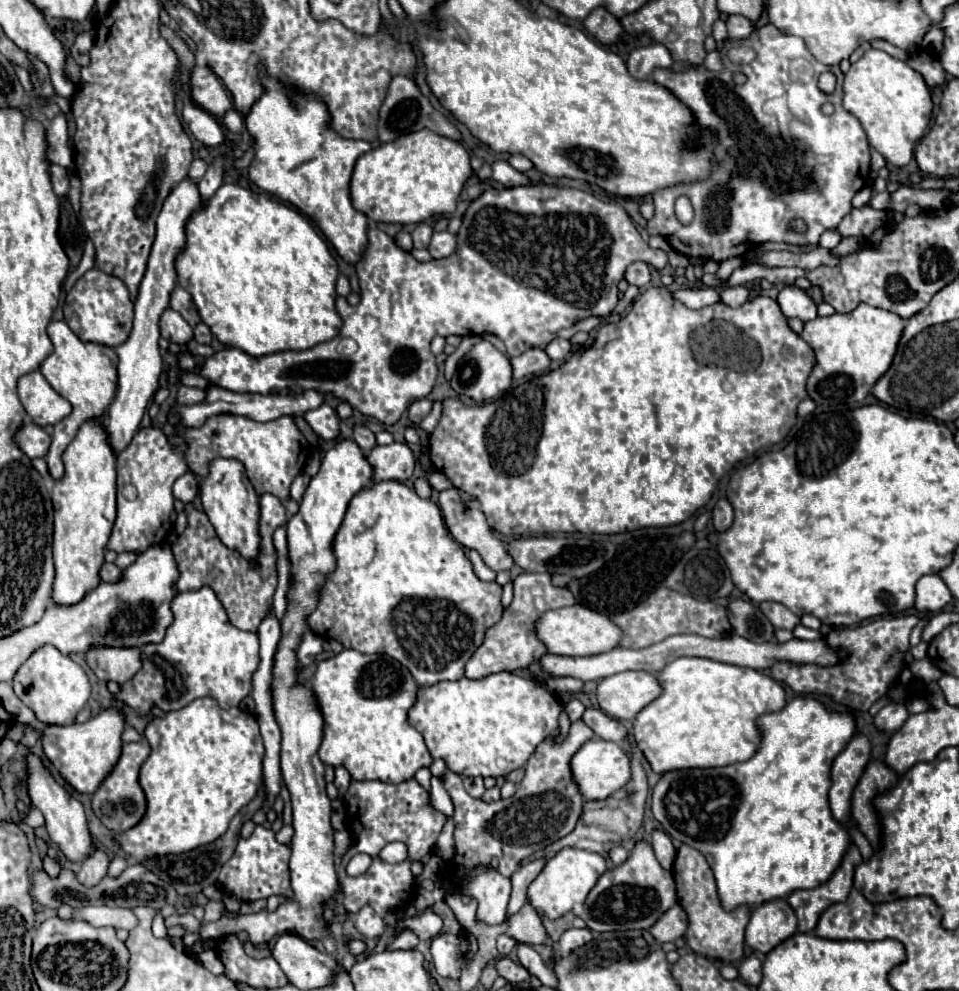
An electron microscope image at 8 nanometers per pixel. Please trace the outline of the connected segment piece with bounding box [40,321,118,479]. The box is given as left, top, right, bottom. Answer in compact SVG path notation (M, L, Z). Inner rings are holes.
M50 321L48 335L52 339L54 351L42 361L40 373L52 385L52 389L58 395L62 395L64 399L68 399L70 405L72 405L72 413L54 425L52 443L50 443L50 449L44 457L48 471L50 471L50 477L60 479L64 475L64 465L62 465L60 455L68 447L68 443L74 439L78 427L84 421L106 413L108 405L114 399L114 387L116 387L116 381L118 381L118 373L116 373L118 355L112 347L78 339L64 321Z

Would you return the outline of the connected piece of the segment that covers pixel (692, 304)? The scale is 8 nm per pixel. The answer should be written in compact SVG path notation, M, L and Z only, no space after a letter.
M700 287L700 289L674 291L674 297L680 299L690 309L702 309L702 307L718 303L720 301L720 293L722 293L722 289L716 289L716 287L706 287L706 289Z

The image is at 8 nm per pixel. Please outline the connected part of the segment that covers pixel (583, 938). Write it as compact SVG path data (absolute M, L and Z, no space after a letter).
M572 927L572 929L564 931L558 941L560 949L556 953L556 959L560 959L562 955L568 955L570 951L574 951L574 947L582 947L582 943L588 943L590 939L592 939L592 931L588 927L584 927L584 929Z

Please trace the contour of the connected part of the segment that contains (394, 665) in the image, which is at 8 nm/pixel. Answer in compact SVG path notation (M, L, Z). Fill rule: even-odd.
M344 649L342 653L318 663L318 671L314 673L310 689L324 717L324 737L318 749L324 765L344 767L356 781L370 777L384 783L402 783L412 779L418 769L432 763L432 755L428 753L422 735L410 727L410 723L406 723L406 715L414 705L418 685L410 671L406 671L406 667L402 667L402 663L390 655L366 655L354 649Z

